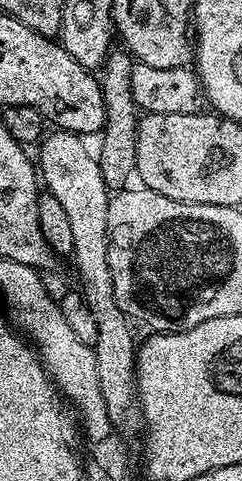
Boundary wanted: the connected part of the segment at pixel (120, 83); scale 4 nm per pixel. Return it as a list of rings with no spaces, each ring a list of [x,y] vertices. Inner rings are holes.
[[[122,47],[111,48],[110,54],[100,70],[102,98],[106,104],[106,123],[100,134],[96,156],[100,175],[104,177],[107,190],[118,191],[131,184],[136,173],[136,131],[140,110],[132,99],[132,71],[135,62],[129,52]],[[131,177],[131,181],[130,181]]]

